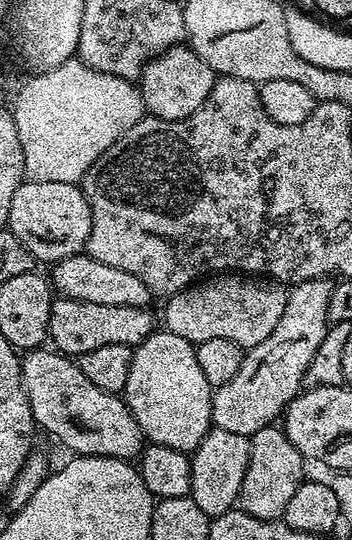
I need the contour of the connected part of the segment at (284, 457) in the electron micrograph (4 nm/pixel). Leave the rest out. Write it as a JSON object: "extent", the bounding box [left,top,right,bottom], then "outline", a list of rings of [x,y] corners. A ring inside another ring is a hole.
{"extent":[237,425,304,519],"outline":[[[278,425],[260,429],[255,435],[249,436],[249,440],[248,473],[244,473],[237,506],[244,513],[252,513],[252,517],[281,519],[288,501],[292,501],[296,489],[300,489],[304,481],[303,457],[296,449],[296,445],[288,441],[285,430]]]}

